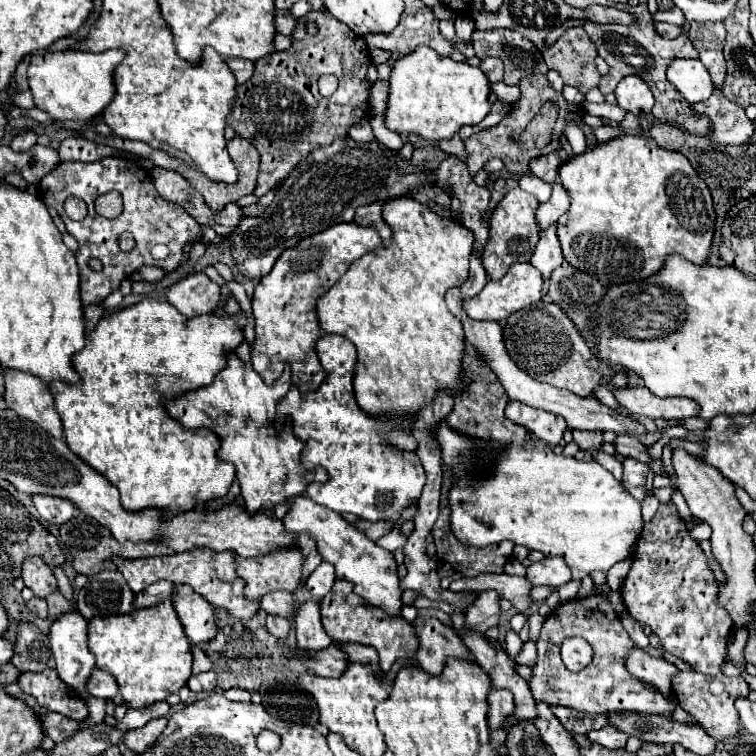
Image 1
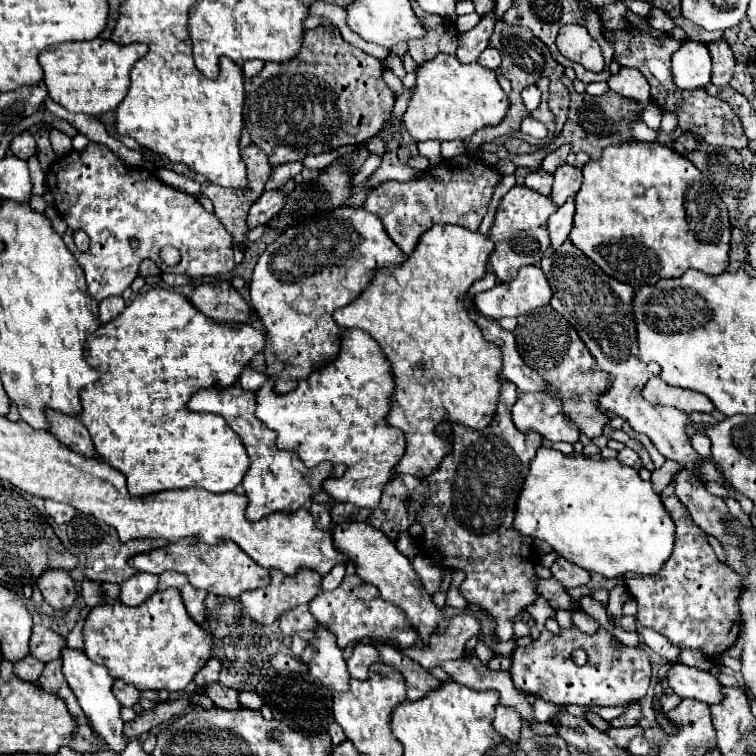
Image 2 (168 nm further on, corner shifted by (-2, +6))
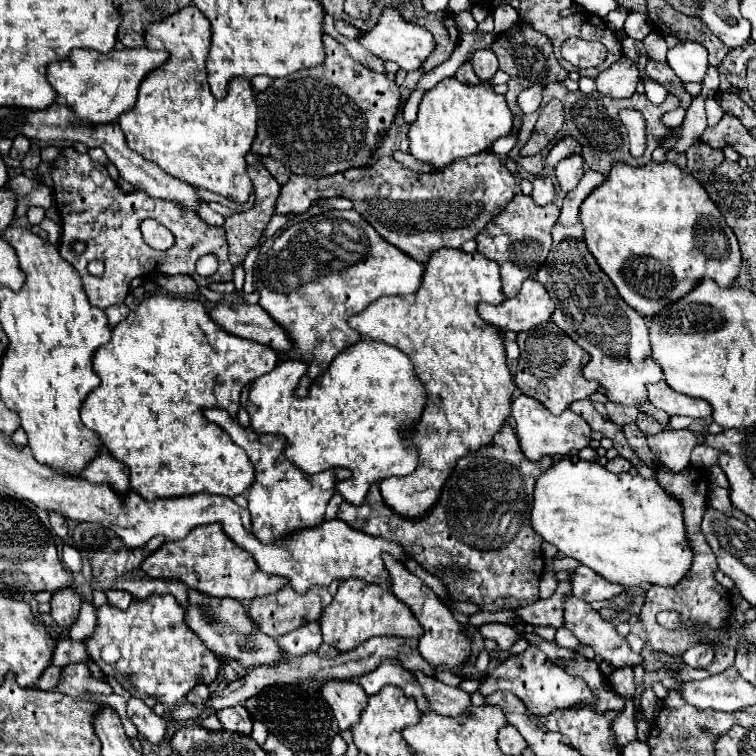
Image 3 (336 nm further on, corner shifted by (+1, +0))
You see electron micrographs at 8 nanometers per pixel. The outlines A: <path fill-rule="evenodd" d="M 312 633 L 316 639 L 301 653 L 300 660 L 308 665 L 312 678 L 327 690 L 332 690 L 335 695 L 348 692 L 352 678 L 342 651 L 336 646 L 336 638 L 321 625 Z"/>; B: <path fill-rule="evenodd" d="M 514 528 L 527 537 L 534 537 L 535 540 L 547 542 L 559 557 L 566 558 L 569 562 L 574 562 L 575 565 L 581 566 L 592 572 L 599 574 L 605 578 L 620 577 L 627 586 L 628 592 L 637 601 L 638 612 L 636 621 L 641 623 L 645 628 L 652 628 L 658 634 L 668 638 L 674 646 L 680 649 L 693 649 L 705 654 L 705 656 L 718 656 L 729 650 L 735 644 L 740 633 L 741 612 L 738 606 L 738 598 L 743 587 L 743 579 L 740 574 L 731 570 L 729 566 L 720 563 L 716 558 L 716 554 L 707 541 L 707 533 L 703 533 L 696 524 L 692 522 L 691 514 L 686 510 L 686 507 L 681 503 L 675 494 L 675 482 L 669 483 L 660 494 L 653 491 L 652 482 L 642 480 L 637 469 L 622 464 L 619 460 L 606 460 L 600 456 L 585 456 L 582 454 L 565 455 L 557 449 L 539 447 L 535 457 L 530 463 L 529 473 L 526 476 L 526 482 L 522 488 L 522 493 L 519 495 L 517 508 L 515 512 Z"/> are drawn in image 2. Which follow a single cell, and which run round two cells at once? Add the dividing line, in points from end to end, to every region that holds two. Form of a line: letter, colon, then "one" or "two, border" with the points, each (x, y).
A: one
B: two, border (660, 494), (675, 528), (672, 551), (657, 573), (628, 572), (622, 579)

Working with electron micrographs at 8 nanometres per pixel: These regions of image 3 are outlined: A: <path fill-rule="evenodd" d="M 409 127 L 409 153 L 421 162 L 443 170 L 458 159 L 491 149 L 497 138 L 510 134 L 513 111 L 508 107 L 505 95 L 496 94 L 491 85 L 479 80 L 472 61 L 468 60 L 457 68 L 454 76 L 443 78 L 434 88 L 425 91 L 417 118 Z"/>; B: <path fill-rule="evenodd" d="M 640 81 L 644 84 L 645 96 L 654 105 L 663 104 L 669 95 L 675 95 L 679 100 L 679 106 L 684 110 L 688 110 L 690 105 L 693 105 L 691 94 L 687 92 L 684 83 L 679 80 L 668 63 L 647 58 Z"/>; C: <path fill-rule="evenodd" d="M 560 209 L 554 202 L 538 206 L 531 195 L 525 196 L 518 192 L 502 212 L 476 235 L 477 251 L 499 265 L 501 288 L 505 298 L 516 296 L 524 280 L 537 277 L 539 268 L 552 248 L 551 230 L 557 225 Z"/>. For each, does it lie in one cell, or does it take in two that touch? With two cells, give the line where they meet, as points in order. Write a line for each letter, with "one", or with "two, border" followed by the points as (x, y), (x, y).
A: two, border (454, 76), (461, 82), (470, 84), (481, 81)
B: two, border (643, 83), (647, 80), (655, 81), (665, 89), (668, 95)
C: one

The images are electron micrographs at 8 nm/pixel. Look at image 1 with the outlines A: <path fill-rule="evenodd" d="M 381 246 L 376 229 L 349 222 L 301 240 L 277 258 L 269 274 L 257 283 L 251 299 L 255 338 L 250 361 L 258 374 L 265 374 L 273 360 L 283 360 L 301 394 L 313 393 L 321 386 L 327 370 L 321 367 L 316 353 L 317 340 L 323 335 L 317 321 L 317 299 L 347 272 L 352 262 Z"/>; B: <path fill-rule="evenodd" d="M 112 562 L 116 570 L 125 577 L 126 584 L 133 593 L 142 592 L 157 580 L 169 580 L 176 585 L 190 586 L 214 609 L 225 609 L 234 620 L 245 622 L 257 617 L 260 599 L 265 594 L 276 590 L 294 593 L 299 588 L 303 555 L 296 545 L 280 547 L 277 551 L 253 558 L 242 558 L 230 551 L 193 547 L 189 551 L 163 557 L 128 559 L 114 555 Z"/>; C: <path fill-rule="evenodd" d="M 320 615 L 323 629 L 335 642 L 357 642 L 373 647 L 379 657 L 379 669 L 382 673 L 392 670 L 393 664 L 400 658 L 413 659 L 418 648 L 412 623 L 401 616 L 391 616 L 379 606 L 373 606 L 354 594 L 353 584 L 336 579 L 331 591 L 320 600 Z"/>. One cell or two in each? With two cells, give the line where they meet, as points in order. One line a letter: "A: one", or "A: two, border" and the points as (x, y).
A: one
B: two, border (236, 555), (233, 563), (236, 573), (244, 581), (243, 594), (247, 598), (259, 601)
C: one

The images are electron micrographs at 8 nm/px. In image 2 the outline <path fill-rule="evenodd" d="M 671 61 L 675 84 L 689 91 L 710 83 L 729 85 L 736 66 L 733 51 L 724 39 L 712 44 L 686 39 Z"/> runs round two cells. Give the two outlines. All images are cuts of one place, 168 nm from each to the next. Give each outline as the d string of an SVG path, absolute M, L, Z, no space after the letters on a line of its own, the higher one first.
M686 39L673 53L673 80L683 90L694 90L710 84L712 59L706 43Z
M721 39L719 42L712 42L712 44L706 43L706 46L712 59L710 83L729 85L736 66L733 51L731 51L724 39Z

